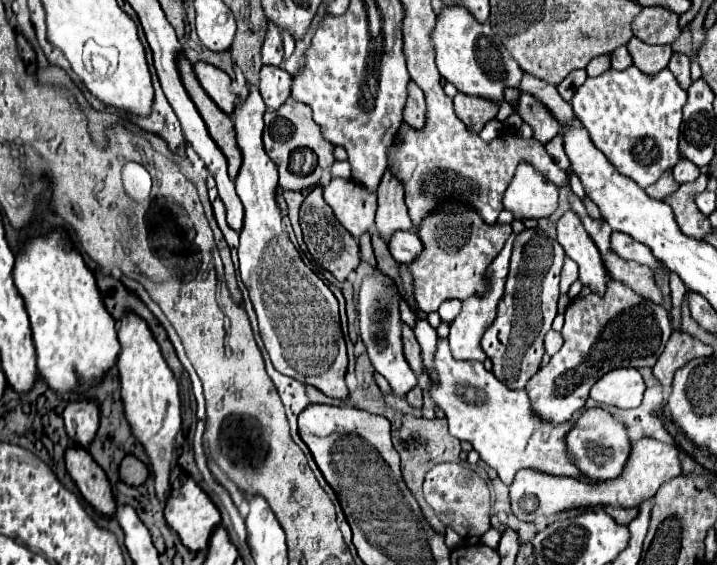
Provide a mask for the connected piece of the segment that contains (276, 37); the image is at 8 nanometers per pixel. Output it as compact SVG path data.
M269 23L269 29L265 33L265 41L261 47L261 59L263 65L281 65L283 63L283 43L281 43L281 33L277 25Z

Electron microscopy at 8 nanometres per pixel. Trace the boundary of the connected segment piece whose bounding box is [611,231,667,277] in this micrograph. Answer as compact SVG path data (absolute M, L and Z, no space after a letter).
M619 231L611 233L611 249L613 249L619 257L623 257L623 259L631 259L631 261L637 261L637 263L641 263L641 265L647 265L649 269L653 269L653 275L655 275L655 277L667 273L667 267L653 257L651 249L649 249L647 245L635 241L635 239L629 237L627 233L619 233Z

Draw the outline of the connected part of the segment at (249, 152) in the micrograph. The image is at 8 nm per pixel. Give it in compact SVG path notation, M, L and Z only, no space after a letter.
M249 87L247 101L239 103L233 113L235 133L237 133L237 145L243 155L243 165L239 169L239 175L235 179L237 195L245 207L245 219L241 229L241 241L239 241L239 273L243 279L243 285L249 289L249 297L253 303L253 309L259 319L259 331L261 339L265 343L265 349L269 351L269 357L275 365L275 369L283 375L289 375L305 385L313 385L321 389L329 397L345 397L347 385L345 385L345 371L347 371L347 351L345 351L345 339L339 323L339 309L337 299L331 293L331 289L301 261L299 251L289 241L287 229L281 221L281 211L277 205L277 167L267 157L263 149L263 113L265 103L259 95L257 87Z

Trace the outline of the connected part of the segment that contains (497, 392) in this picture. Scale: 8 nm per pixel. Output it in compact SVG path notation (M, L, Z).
M437 339L433 363L437 371L437 383L429 383L429 395L445 411L449 433L461 441L469 441L479 457L497 471L505 485L513 481L515 467L531 467L551 475L571 475L589 481L567 461L565 433L571 429L571 423L549 425L539 421L531 413L525 391L511 391L491 371L487 371L483 363L477 363L475 367L473 361L457 361L451 357L447 339Z

